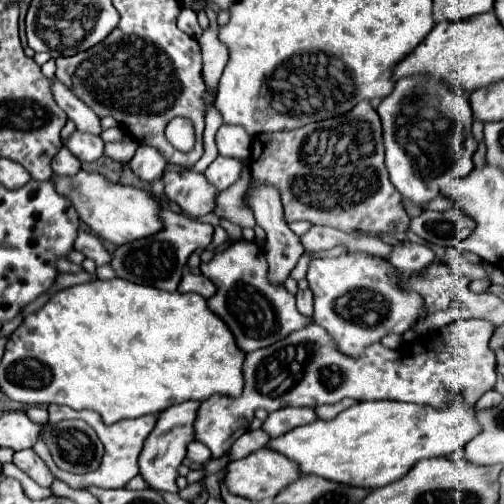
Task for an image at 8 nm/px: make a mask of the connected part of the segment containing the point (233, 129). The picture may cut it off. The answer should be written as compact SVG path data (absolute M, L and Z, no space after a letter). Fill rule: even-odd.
M223 124L217 130L217 148L221 156L247 160L251 156L251 142L253 138L245 132L243 126Z

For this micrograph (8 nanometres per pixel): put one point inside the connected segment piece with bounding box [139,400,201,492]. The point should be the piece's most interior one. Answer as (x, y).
(165, 449)

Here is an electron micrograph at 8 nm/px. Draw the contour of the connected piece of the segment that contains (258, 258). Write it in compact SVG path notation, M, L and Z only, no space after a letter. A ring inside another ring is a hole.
M235 242L229 250L225 250L225 254L215 254L213 260L201 264L201 272L217 286L217 294L207 300L209 308L229 326L239 350L245 354L271 346L311 322L295 308L293 294L289 294L283 286L269 286L263 250L253 242Z

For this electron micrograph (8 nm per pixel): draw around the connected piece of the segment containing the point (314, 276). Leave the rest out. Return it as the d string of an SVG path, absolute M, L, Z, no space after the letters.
M361 252L313 260L307 270L307 282L315 298L315 322L325 326L337 340L339 350L349 356L361 356L365 346L379 342L387 334L411 330L425 312L421 296L397 286L397 278L387 260Z

